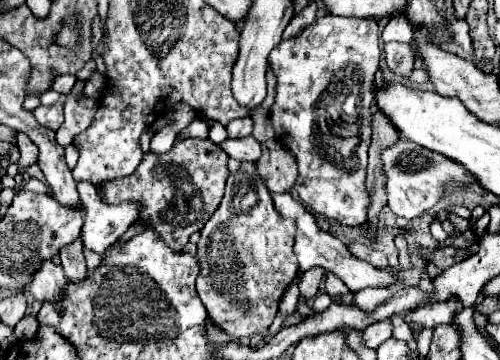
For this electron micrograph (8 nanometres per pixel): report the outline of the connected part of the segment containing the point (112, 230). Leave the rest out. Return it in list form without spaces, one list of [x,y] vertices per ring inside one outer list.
[[[90,181],[78,182],[78,194],[84,200],[82,244],[86,250],[102,254],[132,226],[132,220],[136,220],[136,204],[108,206],[100,202],[97,186]]]

